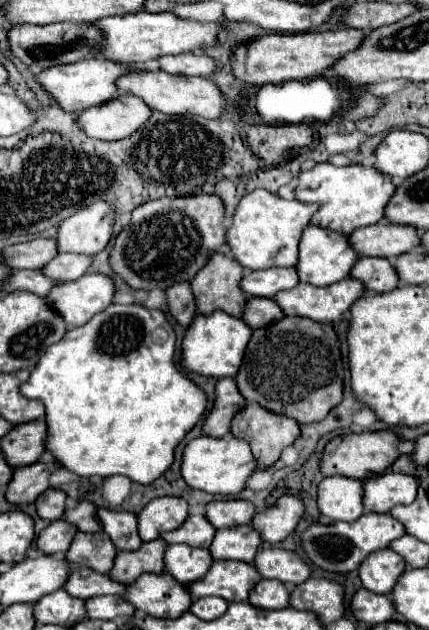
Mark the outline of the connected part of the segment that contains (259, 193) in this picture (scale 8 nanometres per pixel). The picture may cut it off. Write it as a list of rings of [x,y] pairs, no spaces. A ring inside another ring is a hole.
[[[254,190],[242,198],[238,210],[234,214],[234,222],[228,228],[228,246],[232,248],[236,260],[250,270],[266,270],[272,266],[296,266],[298,262],[298,242],[302,230],[310,224],[312,214],[320,208],[320,204],[304,204],[300,200],[284,200],[268,190]]]

